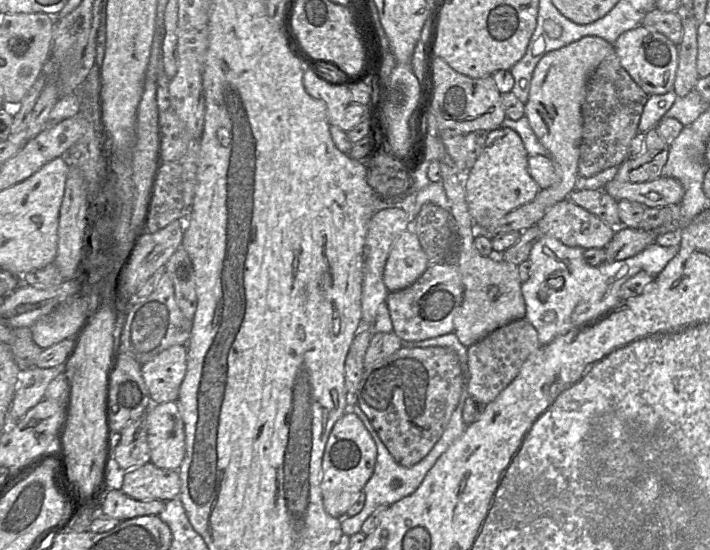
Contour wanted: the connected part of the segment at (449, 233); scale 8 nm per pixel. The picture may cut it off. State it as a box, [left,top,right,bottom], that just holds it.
[407,203,456,265]

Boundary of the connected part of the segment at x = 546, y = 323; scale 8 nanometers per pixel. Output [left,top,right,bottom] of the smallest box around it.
[521,235,679,345]

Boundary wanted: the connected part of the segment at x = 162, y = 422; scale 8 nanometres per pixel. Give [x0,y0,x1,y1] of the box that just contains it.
[145,402,185,470]

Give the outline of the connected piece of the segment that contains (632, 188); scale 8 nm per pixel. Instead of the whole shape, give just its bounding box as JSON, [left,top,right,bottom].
[603,176,684,208]

